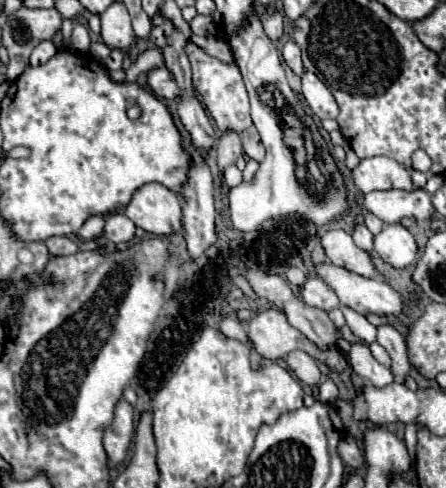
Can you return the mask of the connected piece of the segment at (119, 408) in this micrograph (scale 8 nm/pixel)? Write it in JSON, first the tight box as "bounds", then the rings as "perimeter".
{"bounds":[104,398,134,464],"perimeter":[[[120,398],[114,410],[114,420],[104,432],[104,450],[114,464],[124,462],[128,446],[132,442],[132,434],[134,434],[132,412],[134,408],[124,398]]]}

